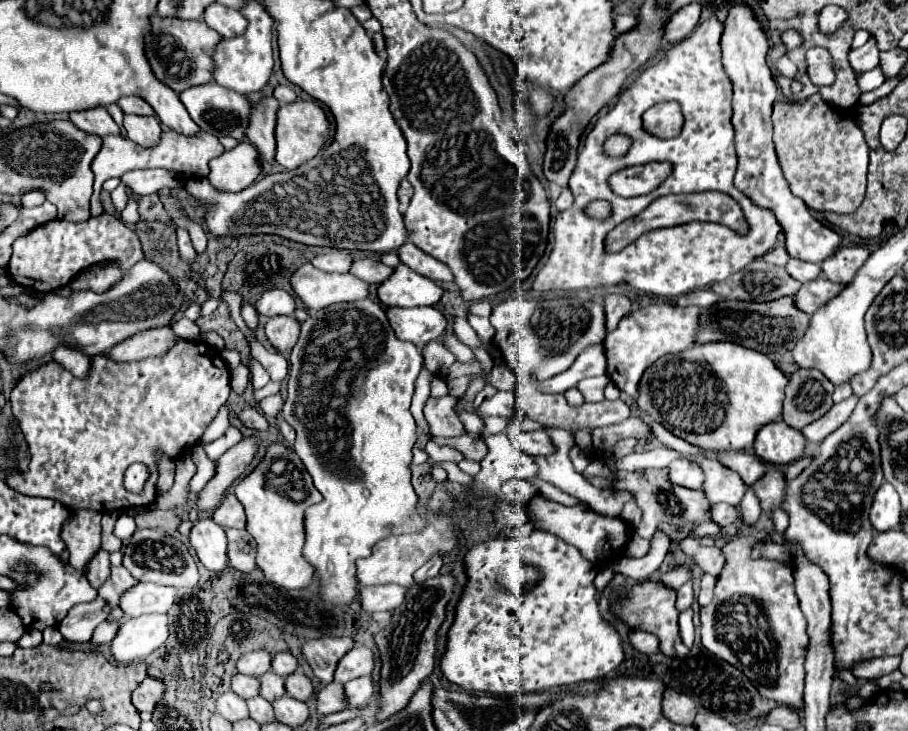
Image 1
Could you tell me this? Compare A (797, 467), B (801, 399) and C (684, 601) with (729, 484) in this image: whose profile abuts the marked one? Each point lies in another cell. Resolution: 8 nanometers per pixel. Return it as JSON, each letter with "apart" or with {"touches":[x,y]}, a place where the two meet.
{"A":"apart","B":"apart","C":"apart"}

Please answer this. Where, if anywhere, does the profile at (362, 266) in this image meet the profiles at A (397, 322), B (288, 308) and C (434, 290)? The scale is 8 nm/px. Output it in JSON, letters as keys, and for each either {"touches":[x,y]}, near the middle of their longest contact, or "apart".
{"A":"apart","B":"apart","C":{"touches":[388,278]}}

